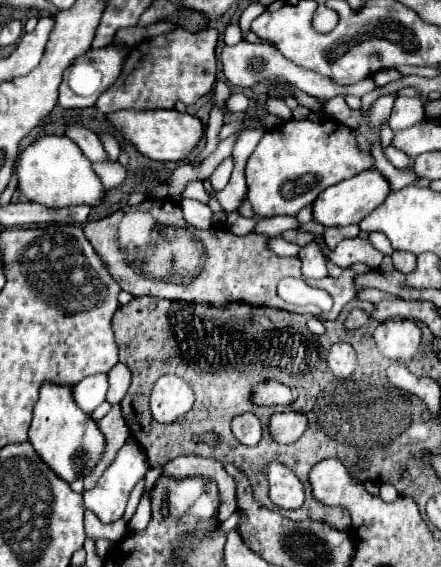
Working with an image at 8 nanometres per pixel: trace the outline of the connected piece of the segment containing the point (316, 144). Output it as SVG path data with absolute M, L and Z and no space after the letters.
M289 119L273 131L267 131L247 161L249 201L259 217L297 215L299 209L311 205L337 179L349 179L371 167L371 153L359 149L349 125L335 123L333 119Z

